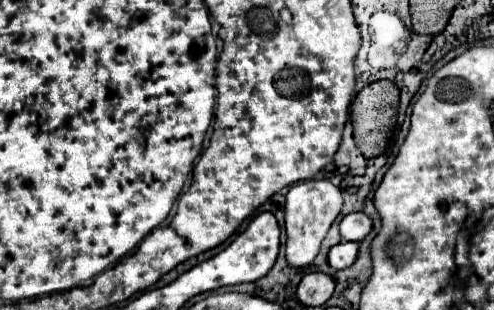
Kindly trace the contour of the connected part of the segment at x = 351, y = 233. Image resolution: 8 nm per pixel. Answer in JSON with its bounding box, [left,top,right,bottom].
[338,213,372,241]

